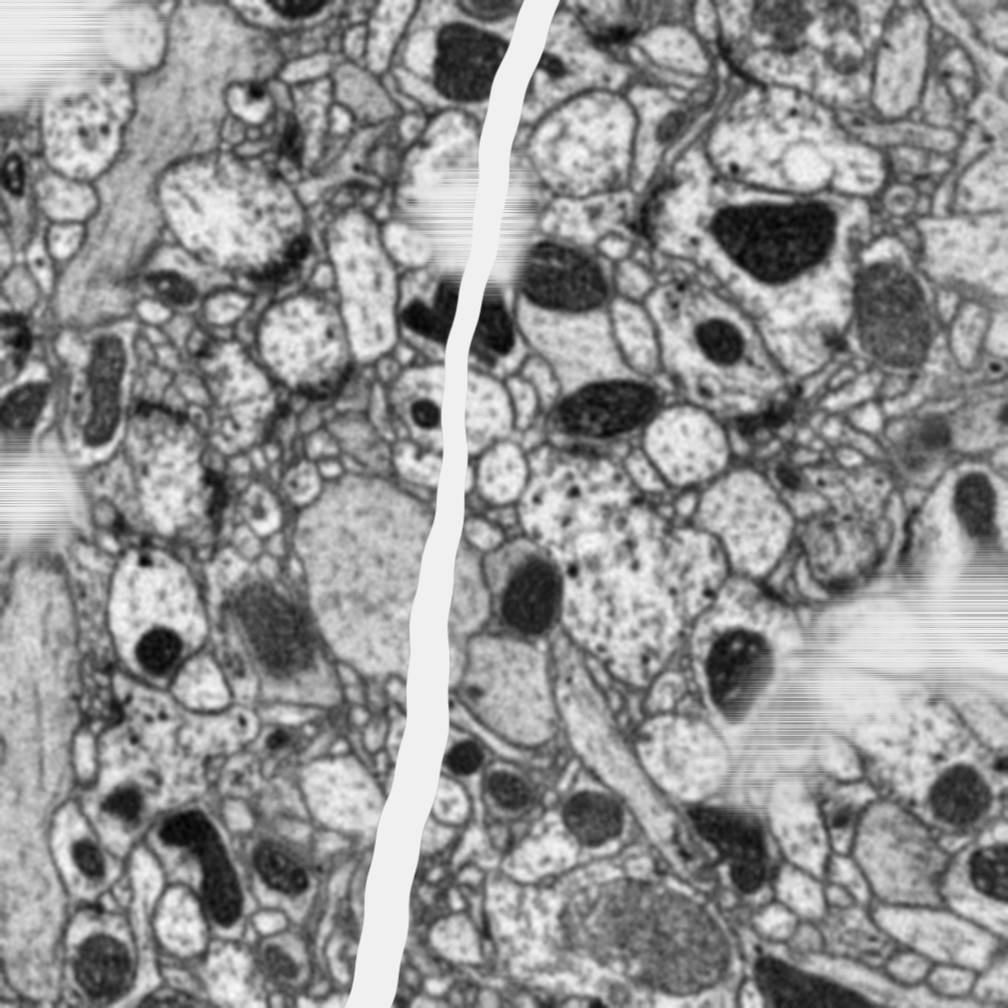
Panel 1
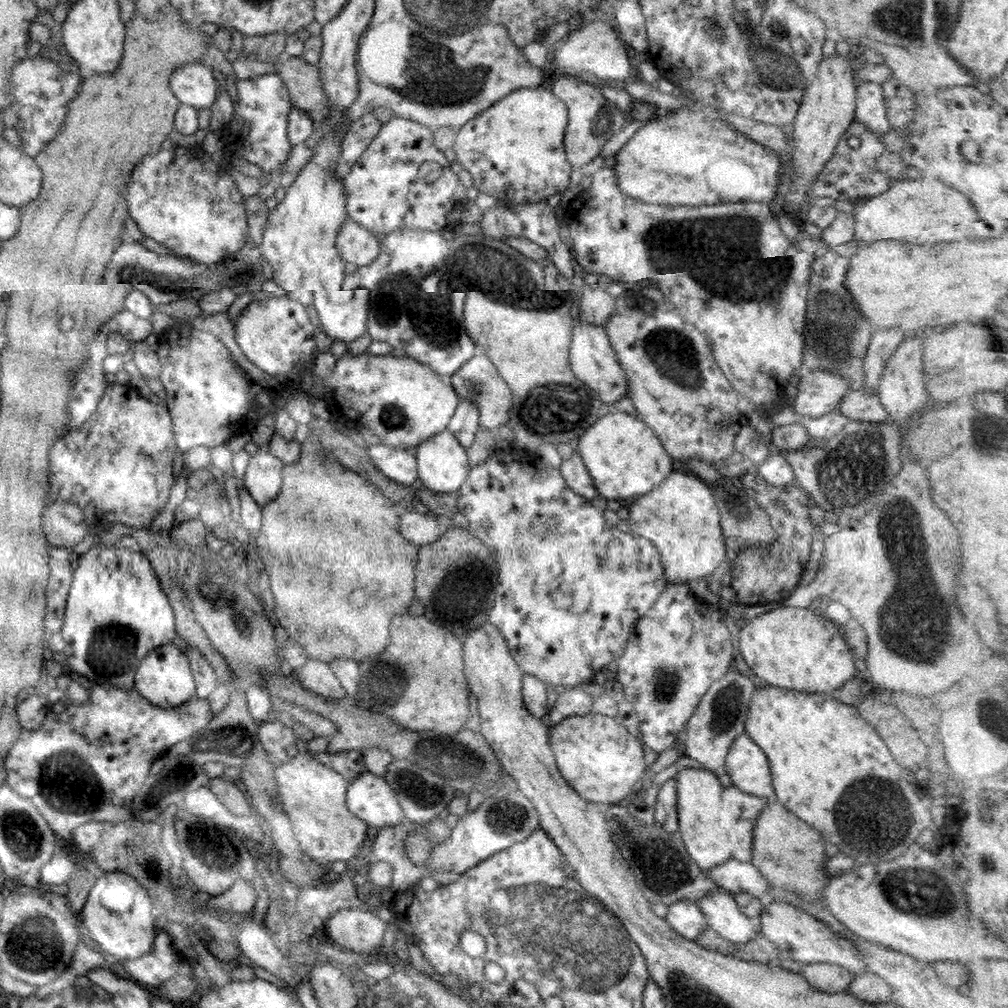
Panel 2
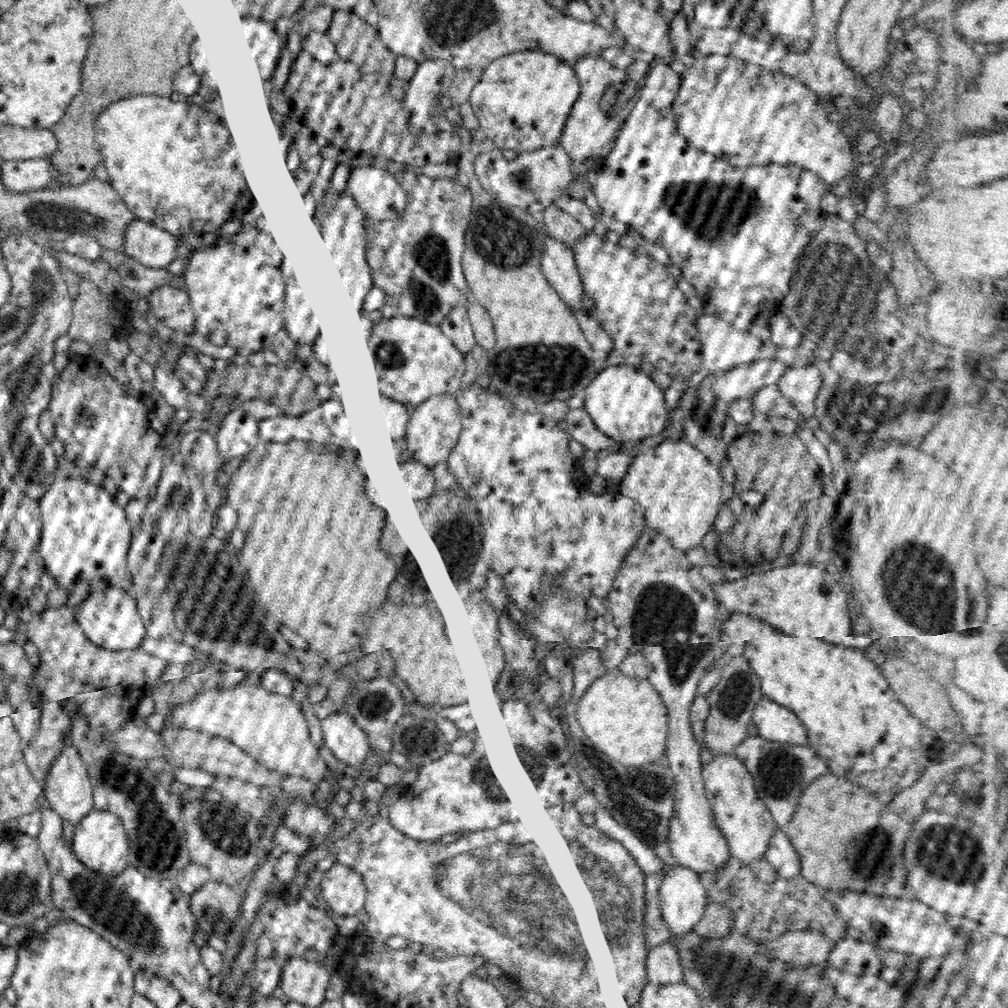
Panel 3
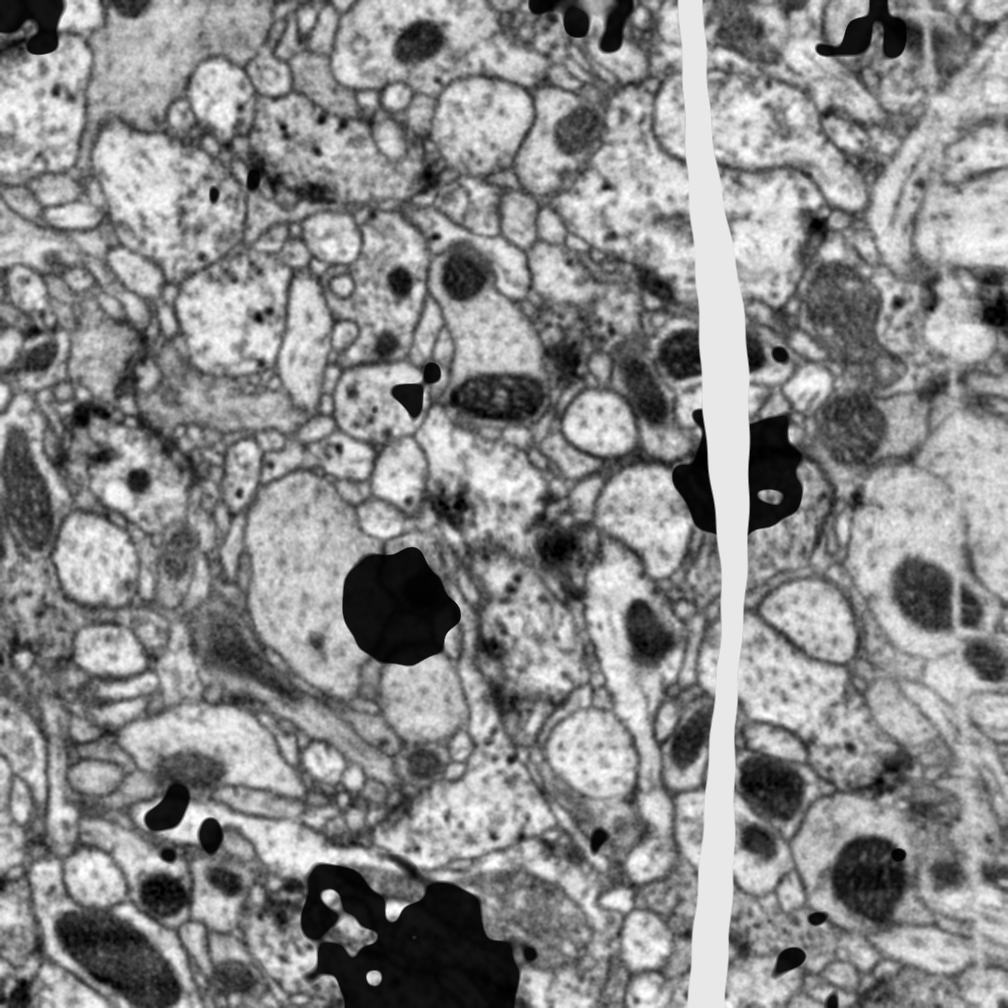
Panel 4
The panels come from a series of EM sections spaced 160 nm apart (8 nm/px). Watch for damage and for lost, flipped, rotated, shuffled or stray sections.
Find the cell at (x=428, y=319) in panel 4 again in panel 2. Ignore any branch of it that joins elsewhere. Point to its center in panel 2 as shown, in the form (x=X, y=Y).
(x=465, y=424)

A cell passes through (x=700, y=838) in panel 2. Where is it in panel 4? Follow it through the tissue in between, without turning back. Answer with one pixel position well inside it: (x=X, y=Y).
(x=757, y=855)

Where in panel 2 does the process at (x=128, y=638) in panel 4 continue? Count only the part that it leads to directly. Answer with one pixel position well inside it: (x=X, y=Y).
(x=165, y=677)

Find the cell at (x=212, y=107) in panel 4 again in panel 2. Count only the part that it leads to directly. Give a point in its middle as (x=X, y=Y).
(x=194, y=85)

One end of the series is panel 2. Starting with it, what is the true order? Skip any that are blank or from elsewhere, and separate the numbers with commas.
2, 1, 3, 4

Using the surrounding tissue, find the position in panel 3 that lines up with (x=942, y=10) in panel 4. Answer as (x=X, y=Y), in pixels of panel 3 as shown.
(x=964, y=7)

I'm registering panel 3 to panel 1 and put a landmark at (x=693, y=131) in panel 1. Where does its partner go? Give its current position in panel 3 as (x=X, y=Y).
(x=639, y=99)

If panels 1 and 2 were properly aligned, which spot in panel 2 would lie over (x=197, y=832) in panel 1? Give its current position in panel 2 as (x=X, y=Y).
(x=142, y=815)

